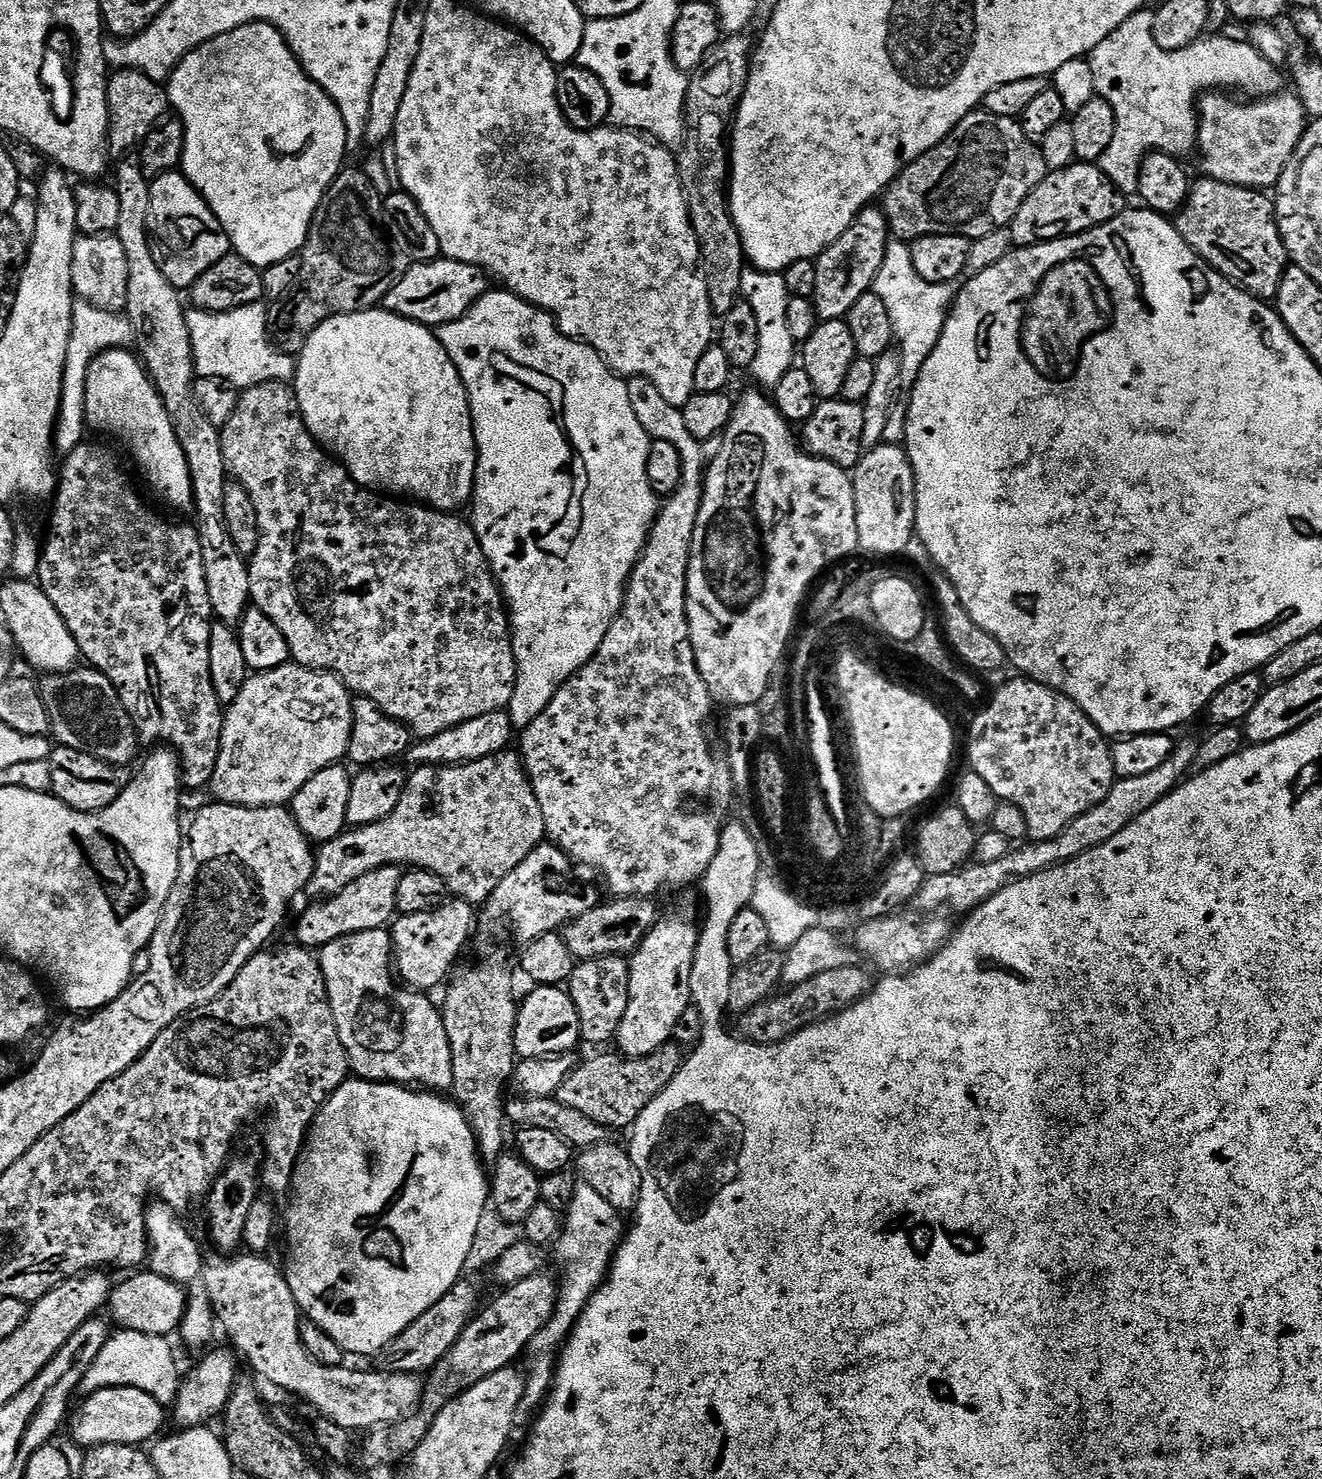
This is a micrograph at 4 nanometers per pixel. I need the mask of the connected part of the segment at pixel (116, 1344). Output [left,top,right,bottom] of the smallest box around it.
[79,1330,182,1406]

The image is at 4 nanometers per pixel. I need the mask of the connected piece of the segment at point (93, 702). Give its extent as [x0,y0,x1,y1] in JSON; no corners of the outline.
[38,666,136,766]

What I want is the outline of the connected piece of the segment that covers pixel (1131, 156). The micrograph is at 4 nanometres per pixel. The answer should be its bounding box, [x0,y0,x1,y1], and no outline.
[1087,10,1281,194]

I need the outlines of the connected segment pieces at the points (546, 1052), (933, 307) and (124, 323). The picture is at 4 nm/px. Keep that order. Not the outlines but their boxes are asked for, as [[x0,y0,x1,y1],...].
[[516,986,581,1060],[875,242,954,386],[54,299,134,454]]

